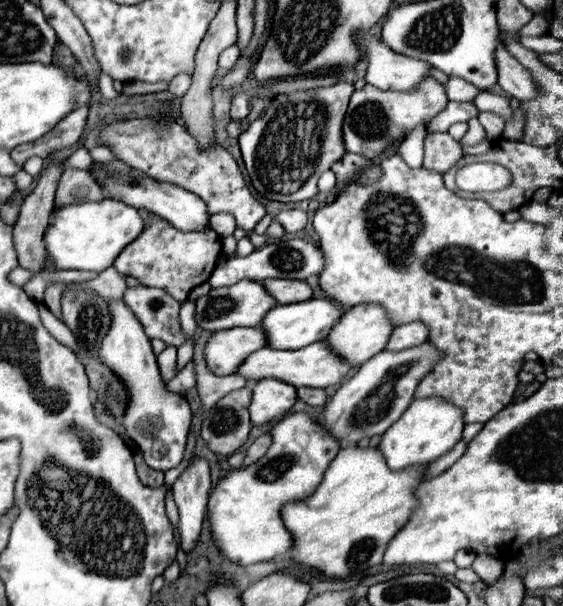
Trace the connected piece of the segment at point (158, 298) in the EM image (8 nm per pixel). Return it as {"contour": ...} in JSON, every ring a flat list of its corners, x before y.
{"contour":[[128,288,124,294,124,302,132,308,132,312,136,312,138,320,144,324,144,332,148,338,164,340,166,344,176,348,188,340,178,320,180,302,172,300,172,296,162,288]]}

